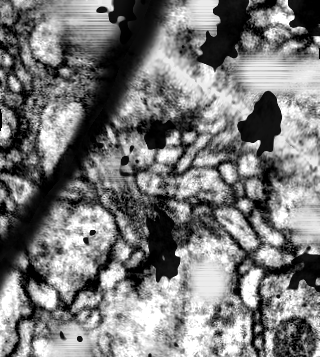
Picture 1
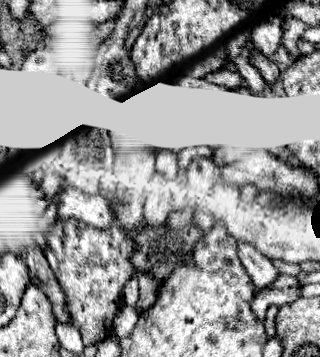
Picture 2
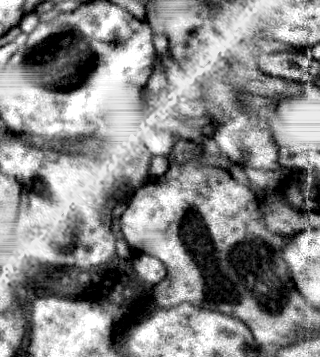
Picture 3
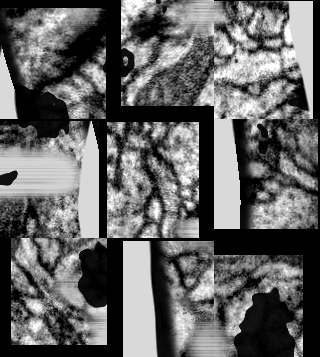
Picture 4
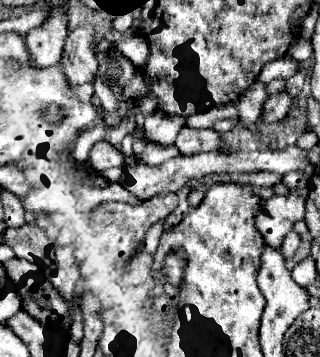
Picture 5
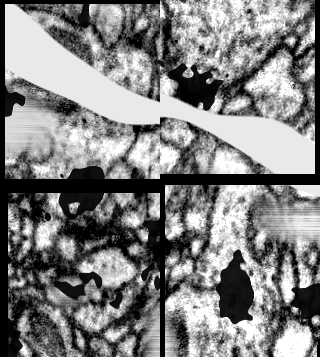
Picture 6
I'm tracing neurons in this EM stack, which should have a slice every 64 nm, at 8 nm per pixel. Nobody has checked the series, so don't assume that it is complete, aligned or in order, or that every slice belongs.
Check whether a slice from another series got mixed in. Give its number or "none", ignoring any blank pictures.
3

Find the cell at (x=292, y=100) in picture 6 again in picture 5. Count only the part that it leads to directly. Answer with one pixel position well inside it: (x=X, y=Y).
(x=250, y=106)

